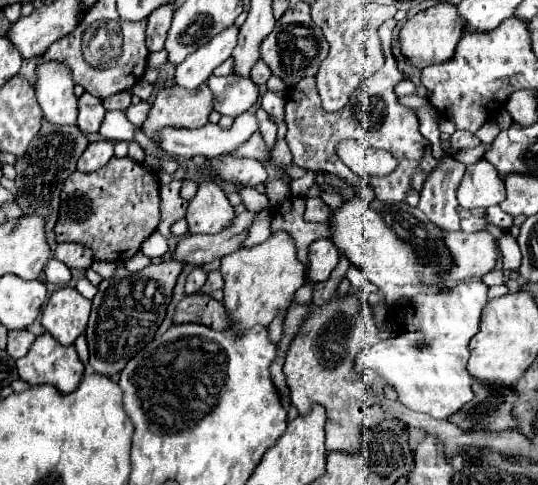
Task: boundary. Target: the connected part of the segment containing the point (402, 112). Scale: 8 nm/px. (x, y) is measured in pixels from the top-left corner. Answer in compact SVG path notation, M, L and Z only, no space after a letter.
M395 18L387 20L381 26L381 40L383 40L385 58L387 58L385 66L359 84L359 88L351 96L349 106L345 106L343 110L325 112L321 108L314 76L307 76L305 80L301 80L293 88L289 88L287 98L285 98L285 102L287 102L285 104L287 144L293 154L293 164L297 164L305 170L313 170L313 172L337 174L339 178L347 180L351 186L361 186L363 178L357 172L353 172L349 166L345 166L341 162L341 158L337 156L337 144L341 140L357 140L357 142L373 144L373 148L391 152L393 158L399 162L397 168L389 176L379 178L379 196L377 198L389 200L389 202L401 202L409 188L421 190L427 174L435 166L433 150L431 150L431 162L421 162L425 152L429 150L429 142L419 132L419 118L417 118L415 110L403 106L395 94L395 86L401 80L409 80L409 76L397 68L397 60L391 54L395 26L397 26Z

